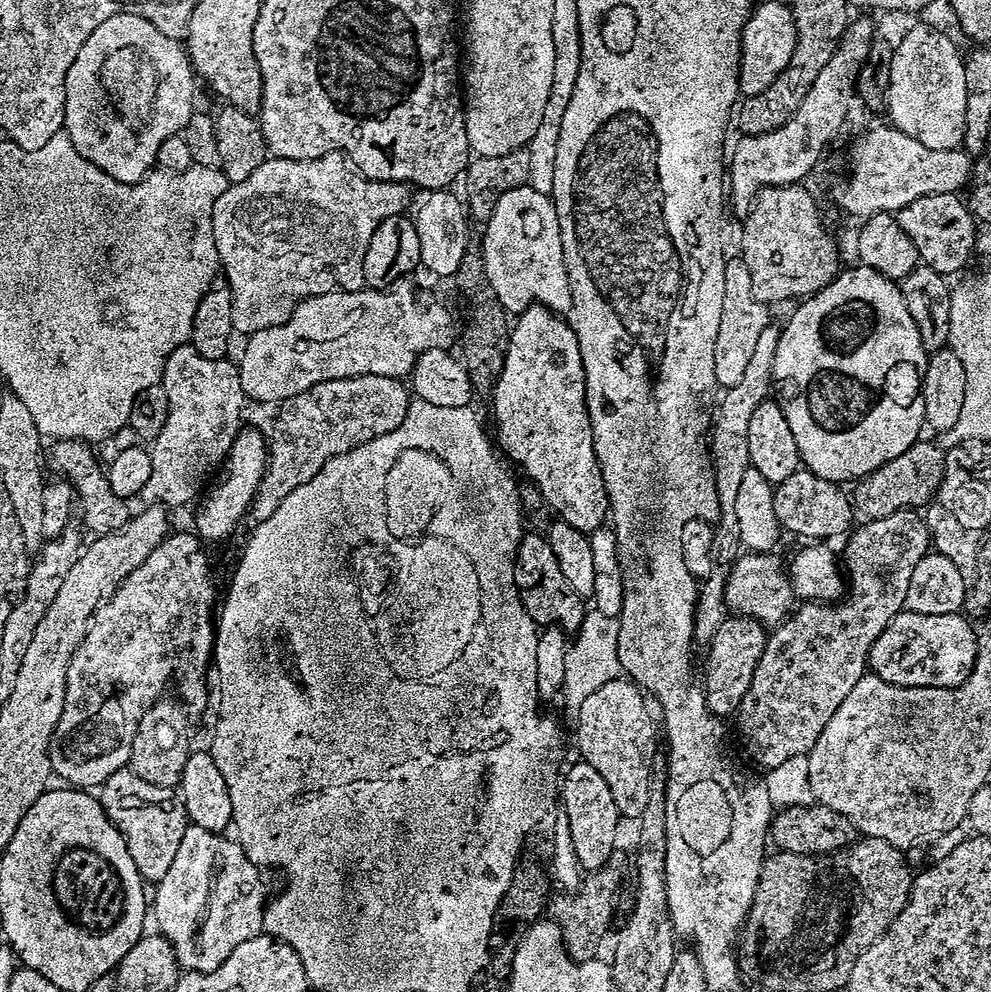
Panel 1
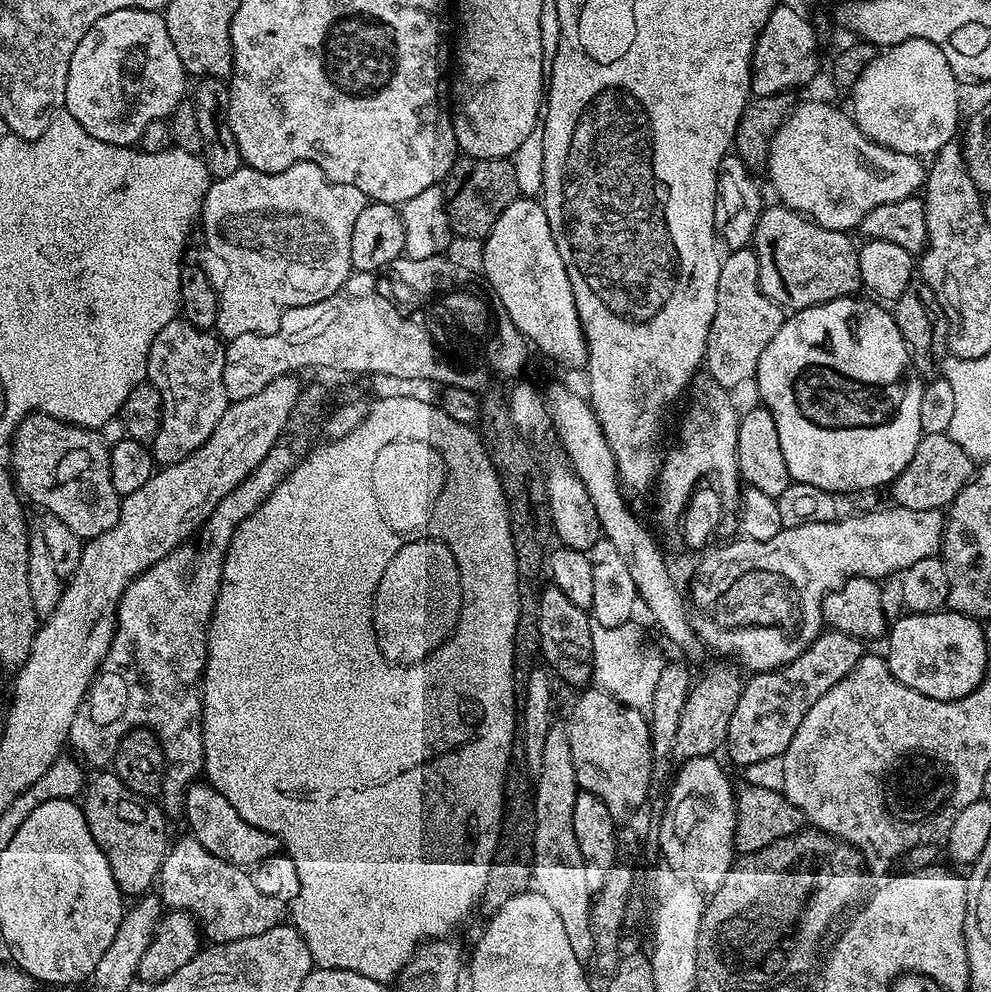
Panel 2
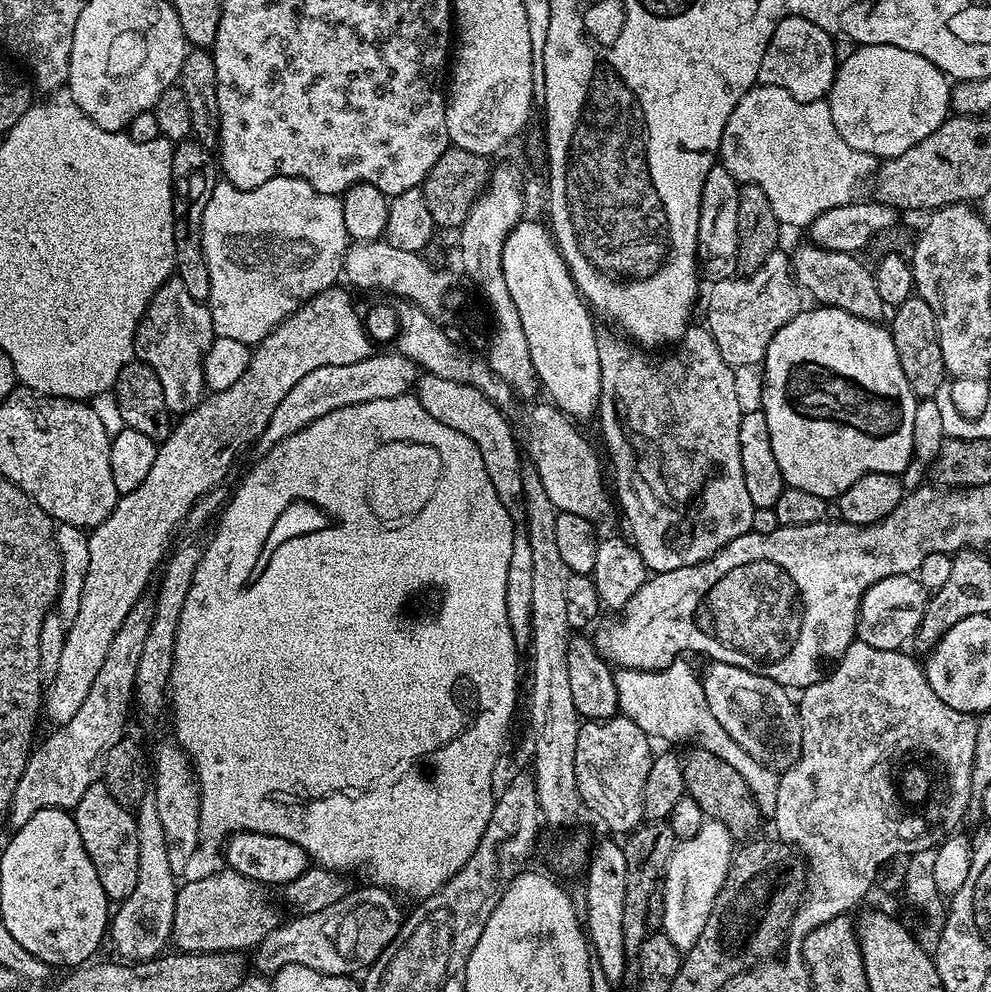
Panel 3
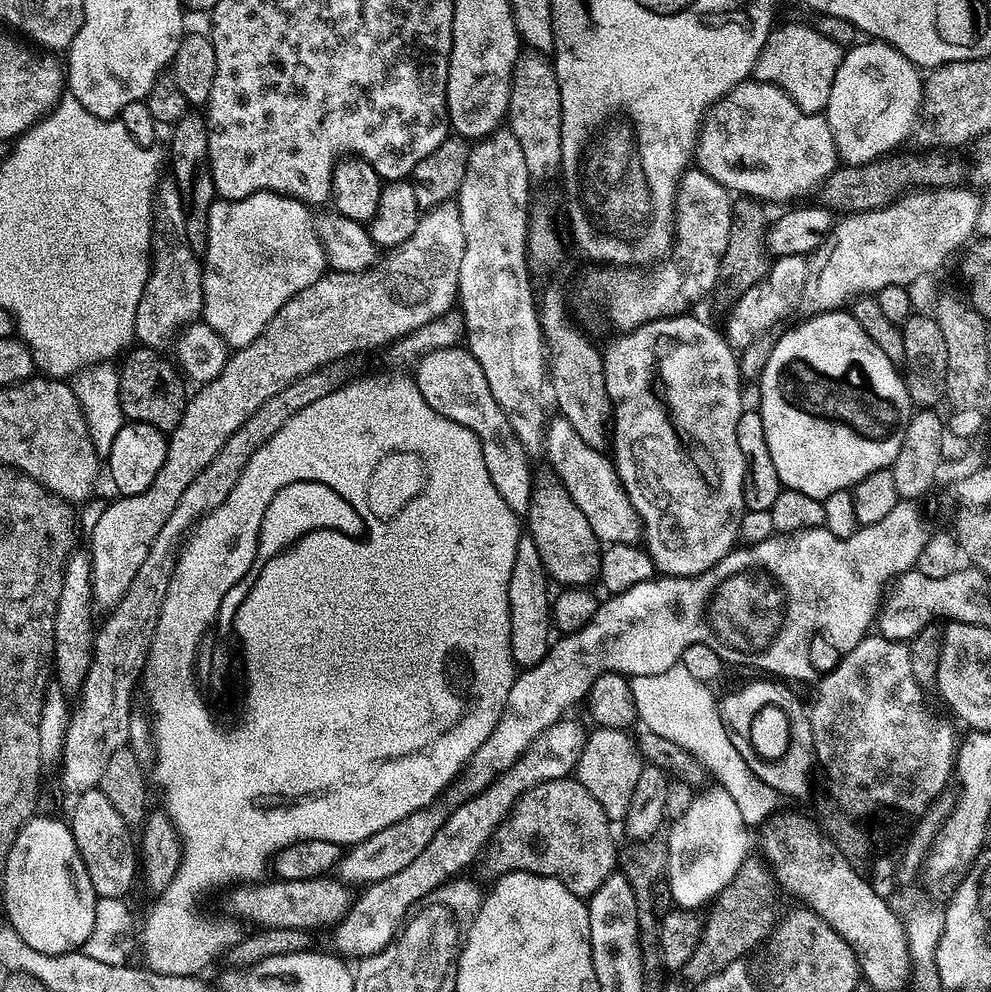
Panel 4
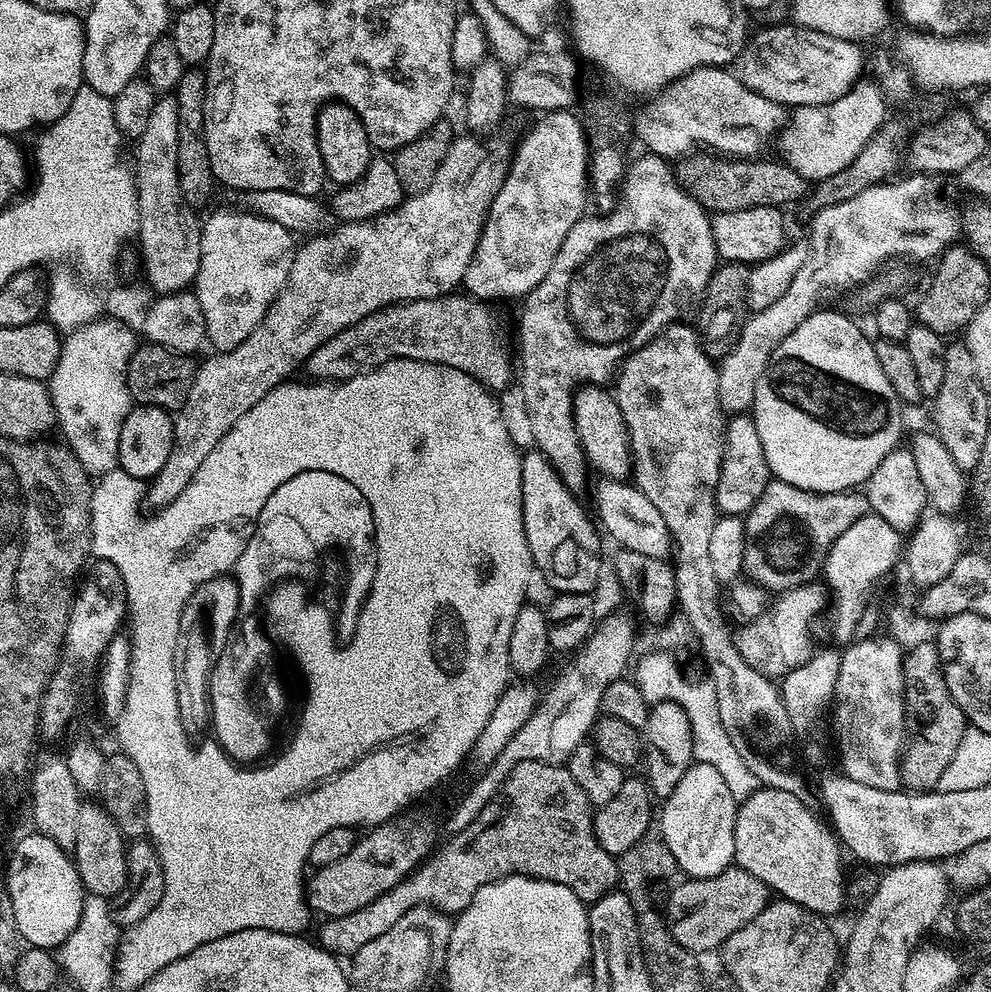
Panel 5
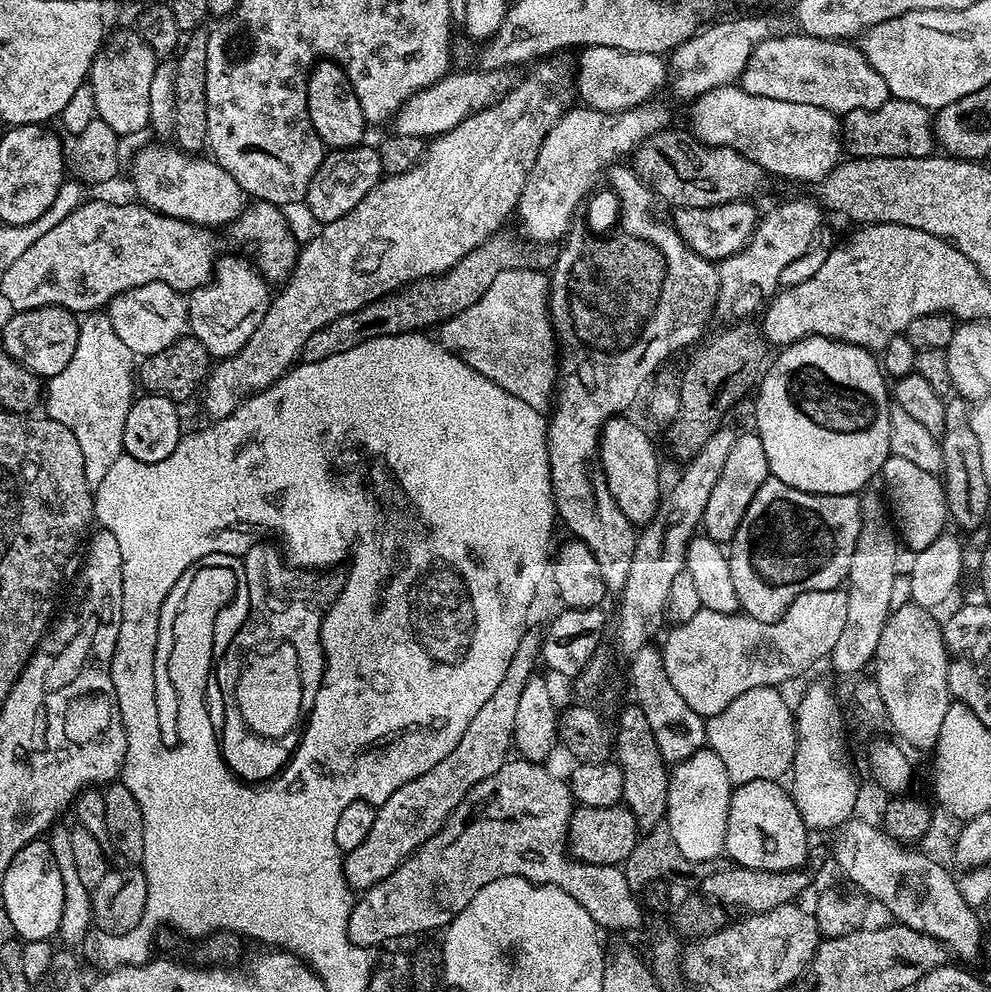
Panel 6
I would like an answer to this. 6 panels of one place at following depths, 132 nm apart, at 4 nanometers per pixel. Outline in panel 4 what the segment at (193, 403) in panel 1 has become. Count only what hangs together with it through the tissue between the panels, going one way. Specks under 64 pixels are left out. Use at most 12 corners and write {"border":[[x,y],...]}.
{"border":[[171,178],[152,197],[148,281],[134,318],[167,349],[204,310],[202,260]]}

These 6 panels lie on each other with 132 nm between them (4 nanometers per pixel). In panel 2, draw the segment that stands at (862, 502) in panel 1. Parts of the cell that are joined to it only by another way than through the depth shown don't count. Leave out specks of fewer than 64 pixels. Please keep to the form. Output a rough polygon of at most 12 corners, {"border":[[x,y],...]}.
{"border":[[942,432],[921,435],[890,485],[899,507],[944,510],[974,461]]}

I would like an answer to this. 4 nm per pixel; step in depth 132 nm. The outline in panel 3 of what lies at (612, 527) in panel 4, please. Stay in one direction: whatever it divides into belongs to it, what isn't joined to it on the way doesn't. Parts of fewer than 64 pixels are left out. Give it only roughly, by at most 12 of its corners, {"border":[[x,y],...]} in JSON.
{"border":[[555,404],[522,432],[557,513],[614,512],[595,450]]}

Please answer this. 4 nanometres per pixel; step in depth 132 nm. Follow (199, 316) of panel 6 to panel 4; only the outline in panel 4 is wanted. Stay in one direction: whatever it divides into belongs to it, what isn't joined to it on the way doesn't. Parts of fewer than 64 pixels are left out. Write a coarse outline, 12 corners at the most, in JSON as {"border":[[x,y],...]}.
{"border":[[212,201],[202,320],[235,350],[325,275],[309,205]]}

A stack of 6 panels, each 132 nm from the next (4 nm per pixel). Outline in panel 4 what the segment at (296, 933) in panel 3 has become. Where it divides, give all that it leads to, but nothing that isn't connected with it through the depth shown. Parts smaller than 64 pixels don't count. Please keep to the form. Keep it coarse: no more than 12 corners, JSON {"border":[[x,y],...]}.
{"border":[[561,718],[410,866],[367,885],[335,925],[337,953],[396,939],[422,898],[483,853],[516,799],[571,777],[588,732]]}

